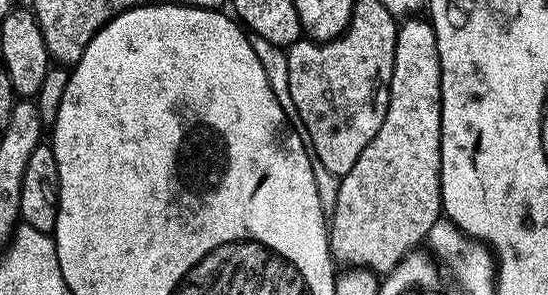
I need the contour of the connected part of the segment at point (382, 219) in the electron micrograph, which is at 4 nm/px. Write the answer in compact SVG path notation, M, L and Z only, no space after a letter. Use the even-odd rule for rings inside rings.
M406 17L398 24L398 36L396 37L396 57L392 65L392 85L388 97L388 113L384 113L384 125L380 125L380 133L368 141L364 153L360 153L356 165L347 175L341 176L338 192L336 193L336 209L328 223L330 232L330 253L334 257L335 264L343 268L367 267L375 273L389 273L405 255L411 254L418 242L420 244L427 238L430 228L436 224L442 210L442 190L440 189L440 137L442 136L442 78L440 77L440 53L436 45L436 33L434 25L426 17Z

